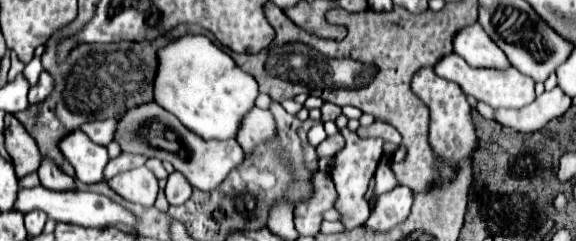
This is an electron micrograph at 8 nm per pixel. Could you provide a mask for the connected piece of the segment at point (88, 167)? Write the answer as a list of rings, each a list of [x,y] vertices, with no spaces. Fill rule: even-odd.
[[[72,130],[72,134],[66,134],[58,142],[58,150],[74,166],[78,180],[86,184],[104,180],[102,170],[108,162],[108,152],[104,146],[92,144],[92,140],[88,140],[84,132]]]

